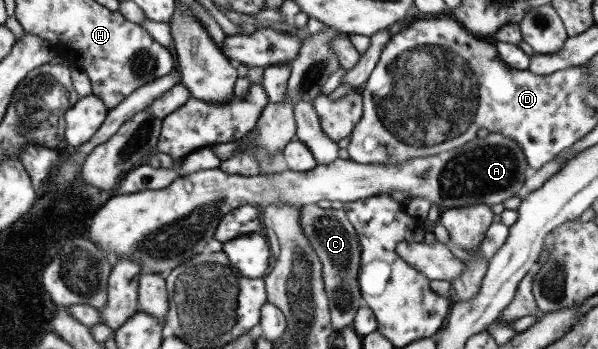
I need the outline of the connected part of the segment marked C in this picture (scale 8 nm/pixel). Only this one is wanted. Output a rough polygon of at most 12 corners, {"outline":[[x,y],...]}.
{"outline":[[301,206],[331,328],[363,305],[358,238],[343,212]]}

